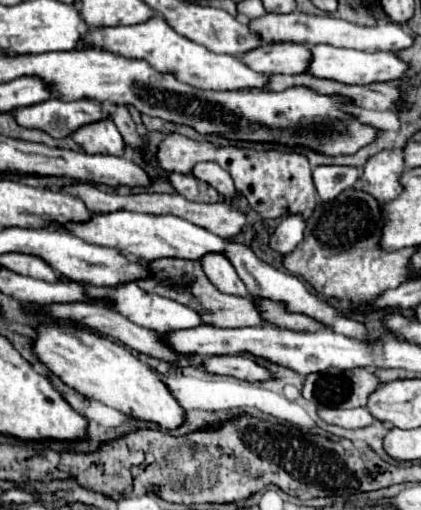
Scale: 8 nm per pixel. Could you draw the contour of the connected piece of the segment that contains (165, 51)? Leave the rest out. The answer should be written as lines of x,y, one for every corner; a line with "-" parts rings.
163,16
151,18
151,22
135,24
135,26
115,26
115,28
99,28
83,34
83,40
91,46
99,46
107,52
117,52
125,58
141,58
151,62
159,72
173,72
181,82
205,88
205,90
253,90
265,88
269,82
267,74
259,74
251,70
239,56
215,54
201,44
177,34

